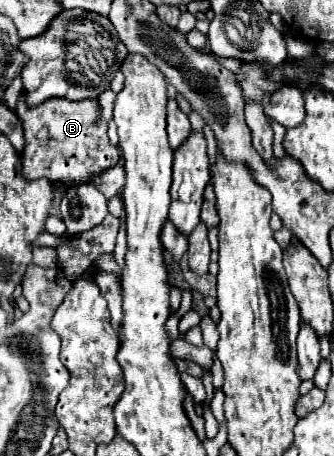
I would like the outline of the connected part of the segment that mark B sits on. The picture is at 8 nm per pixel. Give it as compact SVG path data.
M25 93L17 99L17 115L25 129L25 153L21 155L25 179L49 179L53 183L81 185L95 173L101 173L119 161L119 151L109 143L107 123L99 121L97 99L49 99L37 107L27 105Z

